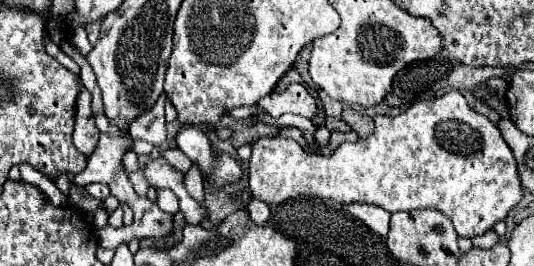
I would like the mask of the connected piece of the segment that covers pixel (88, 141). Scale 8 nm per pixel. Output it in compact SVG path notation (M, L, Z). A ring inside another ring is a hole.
M79 83L79 97L77 97L77 121L73 131L73 143L83 155L91 155L97 141L99 141L99 129L93 125L93 121L87 117L87 103L91 103L91 97L87 95L87 89Z

